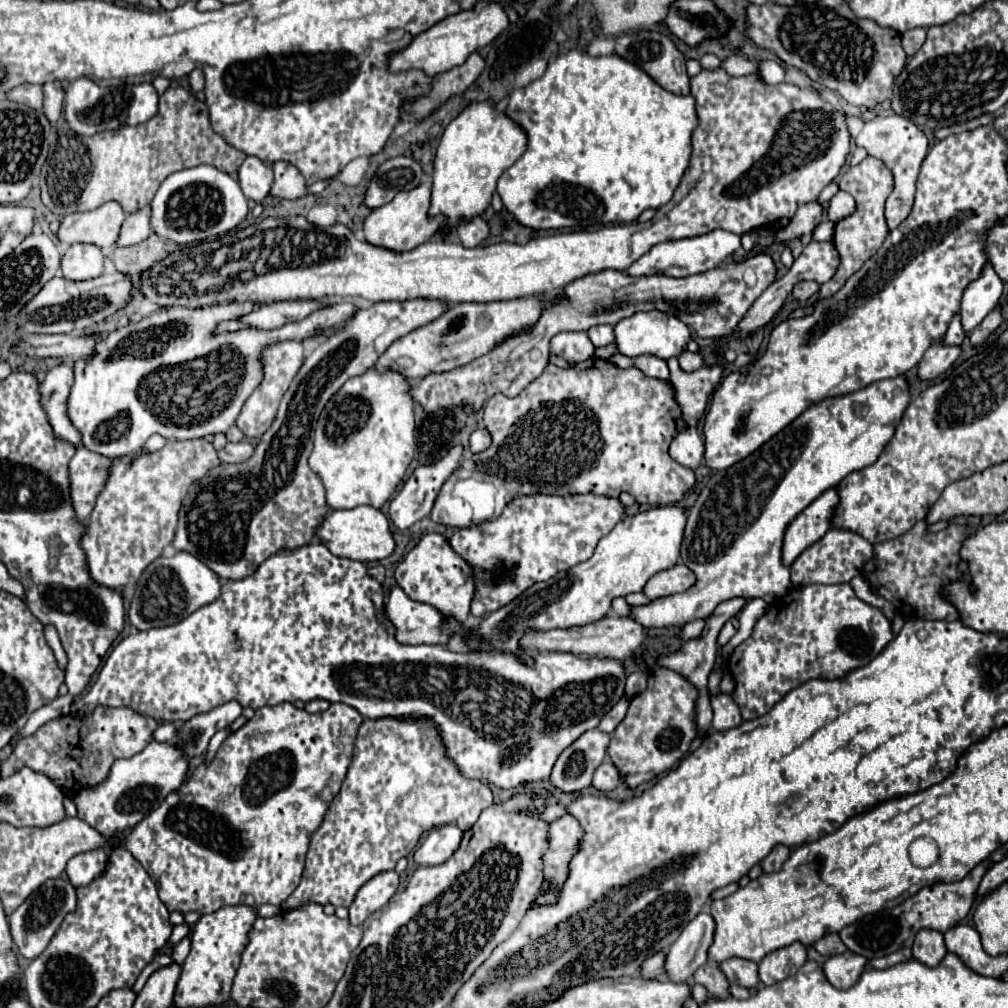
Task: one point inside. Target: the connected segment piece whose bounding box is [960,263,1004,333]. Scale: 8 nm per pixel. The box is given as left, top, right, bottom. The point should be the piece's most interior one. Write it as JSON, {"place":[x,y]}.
{"place":[982,295]}

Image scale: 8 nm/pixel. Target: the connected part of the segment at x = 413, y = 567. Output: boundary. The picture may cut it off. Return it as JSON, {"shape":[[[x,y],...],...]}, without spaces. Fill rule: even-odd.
{"shape":[[[426,533],[396,567],[396,581],[410,599],[434,605],[442,615],[466,621],[474,597],[472,567],[450,547],[450,541],[444,535]]]}

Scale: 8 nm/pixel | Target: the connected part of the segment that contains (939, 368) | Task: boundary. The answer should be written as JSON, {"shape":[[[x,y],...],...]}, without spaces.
{"shape":[[[944,341],[932,343],[922,361],[918,363],[918,377],[920,379],[936,379],[938,375],[942,375],[960,355],[960,347],[958,345],[946,345]]]}

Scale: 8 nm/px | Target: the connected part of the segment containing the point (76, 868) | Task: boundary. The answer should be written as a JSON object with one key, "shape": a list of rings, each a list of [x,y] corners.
{"shape":[[[100,847],[72,857],[68,861],[66,873],[74,887],[82,887],[82,885],[90,885],[96,877],[100,877],[102,871],[106,869],[106,863],[108,863],[108,853],[104,847]]]}

